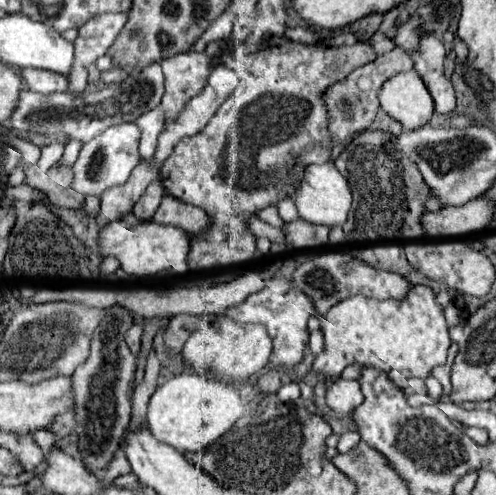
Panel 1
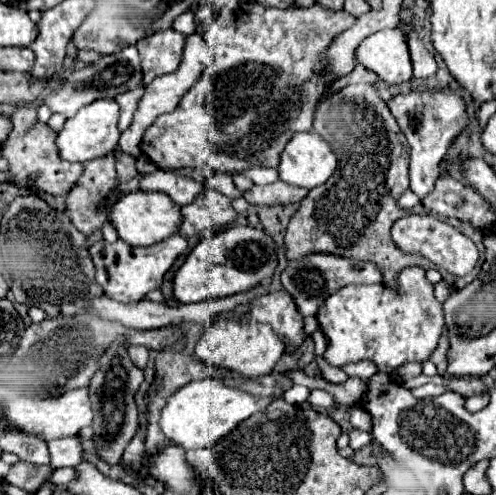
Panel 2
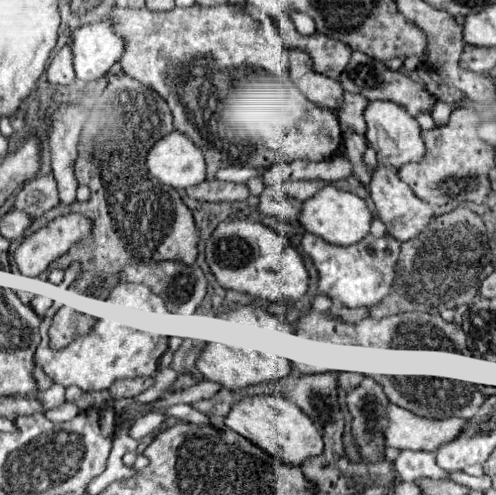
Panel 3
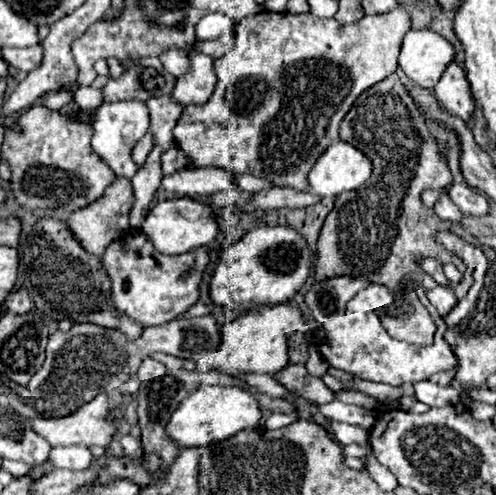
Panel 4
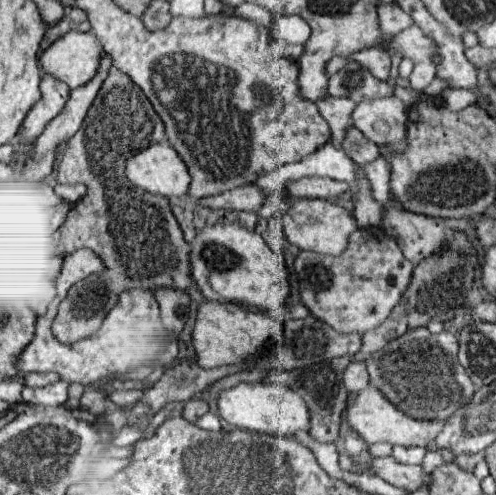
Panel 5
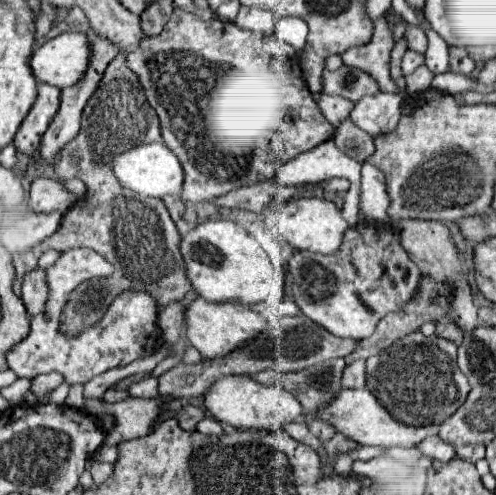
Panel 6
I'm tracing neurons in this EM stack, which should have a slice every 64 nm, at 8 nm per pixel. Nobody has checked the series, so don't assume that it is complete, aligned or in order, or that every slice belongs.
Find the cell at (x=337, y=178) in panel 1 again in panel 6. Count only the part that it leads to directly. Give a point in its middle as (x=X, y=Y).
(x=152, y=170)

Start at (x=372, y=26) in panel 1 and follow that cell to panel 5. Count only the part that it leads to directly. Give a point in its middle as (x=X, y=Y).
(x=158, y=17)

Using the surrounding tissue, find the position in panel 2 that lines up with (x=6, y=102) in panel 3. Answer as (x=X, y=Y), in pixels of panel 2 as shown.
(x=483, y=103)

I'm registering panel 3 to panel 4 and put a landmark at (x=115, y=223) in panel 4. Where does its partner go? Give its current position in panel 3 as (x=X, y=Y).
(x=393, y=219)

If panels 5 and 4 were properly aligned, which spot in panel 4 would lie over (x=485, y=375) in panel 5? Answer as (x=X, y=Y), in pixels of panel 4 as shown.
(x=21, y=372)

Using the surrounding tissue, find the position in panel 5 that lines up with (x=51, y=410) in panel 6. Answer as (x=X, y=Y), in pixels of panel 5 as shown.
(x=51, y=410)

